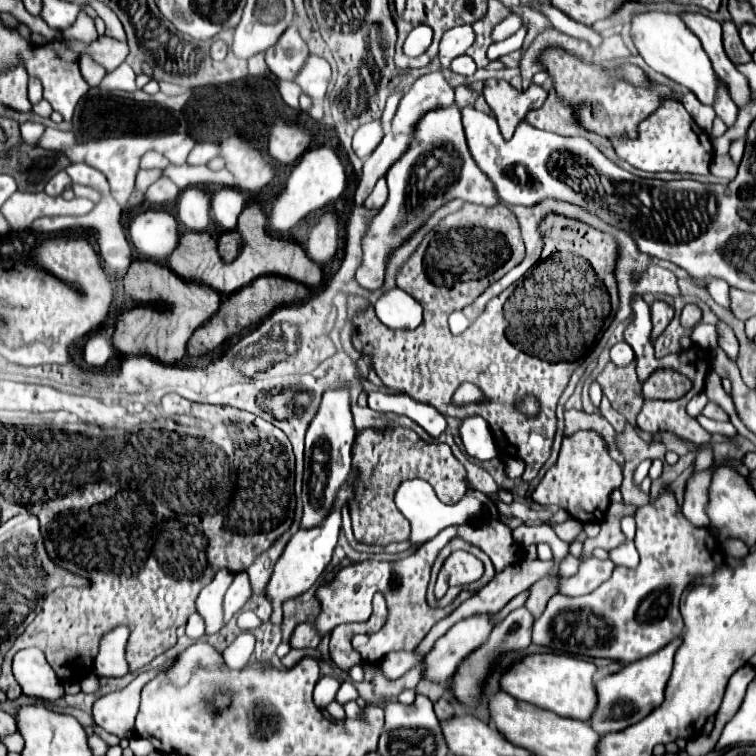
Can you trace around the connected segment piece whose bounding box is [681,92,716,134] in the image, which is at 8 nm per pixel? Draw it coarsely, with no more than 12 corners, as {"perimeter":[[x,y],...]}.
{"perimeter":[[693,92],[681,98],[691,118],[710,133],[716,113]]}

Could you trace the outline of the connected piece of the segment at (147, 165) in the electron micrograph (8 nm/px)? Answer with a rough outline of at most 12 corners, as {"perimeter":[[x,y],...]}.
{"perimeter":[[157,152],[141,158],[141,168],[165,170],[171,162]]}

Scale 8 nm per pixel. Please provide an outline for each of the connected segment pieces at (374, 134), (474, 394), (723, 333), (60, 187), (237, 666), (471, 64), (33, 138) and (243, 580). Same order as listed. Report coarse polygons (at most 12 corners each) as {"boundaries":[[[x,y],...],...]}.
{"boundaries":[[[379,120],[361,124],[353,136],[355,154],[365,160],[381,142]],[[463,384],[455,394],[457,404],[481,402],[479,388]],[[719,322],[719,348],[735,362],[739,342],[725,322]],[[65,170],[47,182],[49,196],[61,196],[69,184]],[[241,634],[223,652],[229,670],[245,668],[255,648],[253,634]],[[461,55],[453,60],[449,70],[471,76],[477,66],[470,56]],[[31,120],[19,126],[23,144],[35,148],[45,126]],[[237,574],[223,598],[223,622],[251,596],[247,574]]]}

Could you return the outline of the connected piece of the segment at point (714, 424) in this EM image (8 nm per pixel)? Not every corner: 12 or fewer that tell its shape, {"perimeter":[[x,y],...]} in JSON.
{"perimeter":[[697,416],[699,424],[711,434],[737,436],[731,422],[717,422]]}

